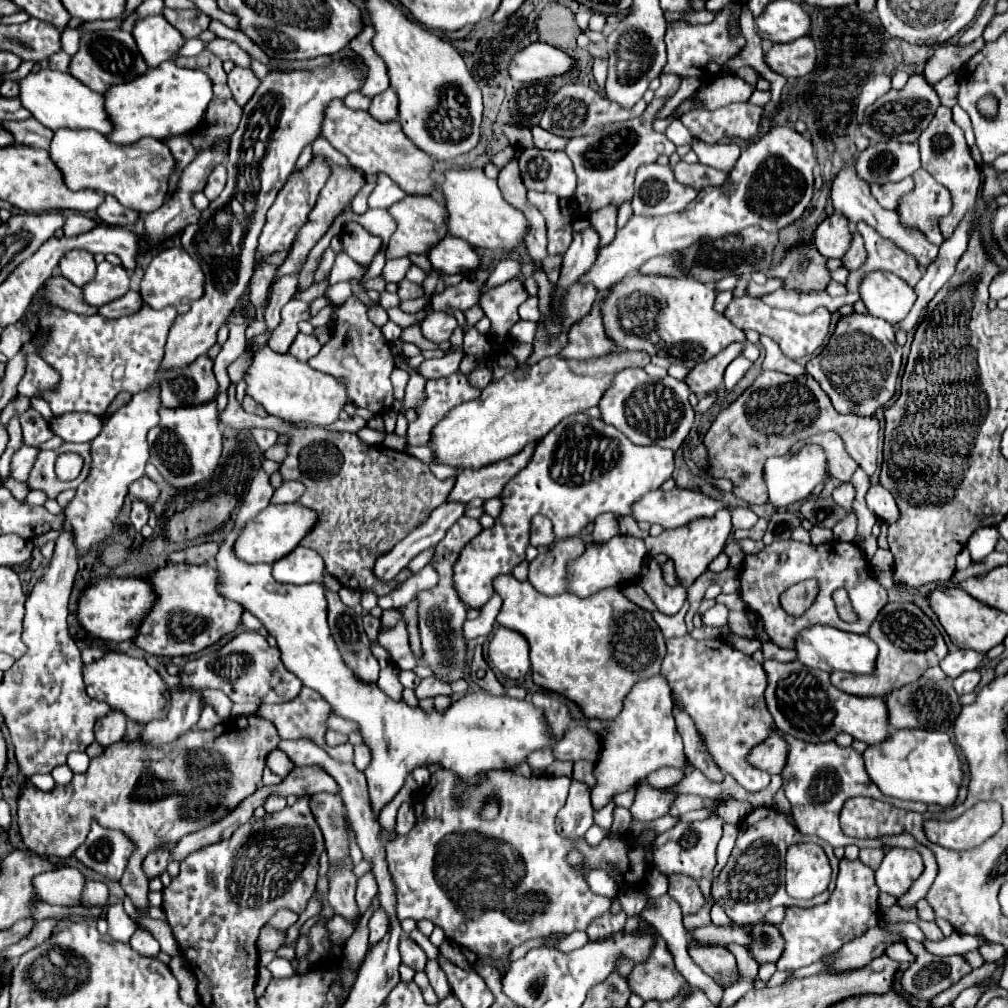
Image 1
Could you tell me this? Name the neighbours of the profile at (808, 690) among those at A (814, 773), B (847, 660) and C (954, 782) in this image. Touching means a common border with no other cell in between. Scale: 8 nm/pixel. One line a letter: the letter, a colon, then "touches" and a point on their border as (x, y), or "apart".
A: touches (805, 741)
B: touches (812, 667)
C: touches (883, 740)

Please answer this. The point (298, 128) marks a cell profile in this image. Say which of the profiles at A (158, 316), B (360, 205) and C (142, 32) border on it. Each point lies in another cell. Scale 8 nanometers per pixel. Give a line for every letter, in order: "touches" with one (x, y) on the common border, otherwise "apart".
A: touches (166, 341)
B: apart
C: apart

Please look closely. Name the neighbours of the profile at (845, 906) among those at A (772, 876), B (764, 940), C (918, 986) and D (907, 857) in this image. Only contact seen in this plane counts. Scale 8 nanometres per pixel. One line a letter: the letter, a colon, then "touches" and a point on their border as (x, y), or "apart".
A: touches (814, 905)
B: touches (784, 942)
C: apart
D: touches (876, 883)

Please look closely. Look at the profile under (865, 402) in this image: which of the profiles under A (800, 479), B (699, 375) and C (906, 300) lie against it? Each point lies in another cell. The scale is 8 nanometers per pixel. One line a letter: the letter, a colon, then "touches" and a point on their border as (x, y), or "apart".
A: apart
B: apart
C: touches (883, 319)

